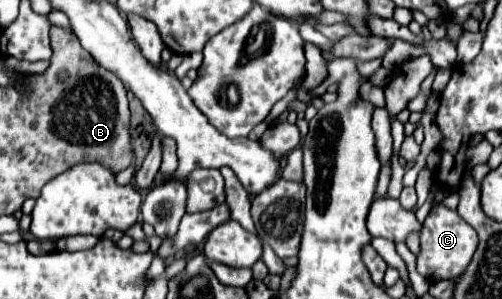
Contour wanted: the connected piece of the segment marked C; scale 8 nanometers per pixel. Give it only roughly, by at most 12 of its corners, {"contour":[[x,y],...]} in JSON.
{"contour":[[446,205],[432,207],[418,273],[428,281],[466,271],[478,233]]}

